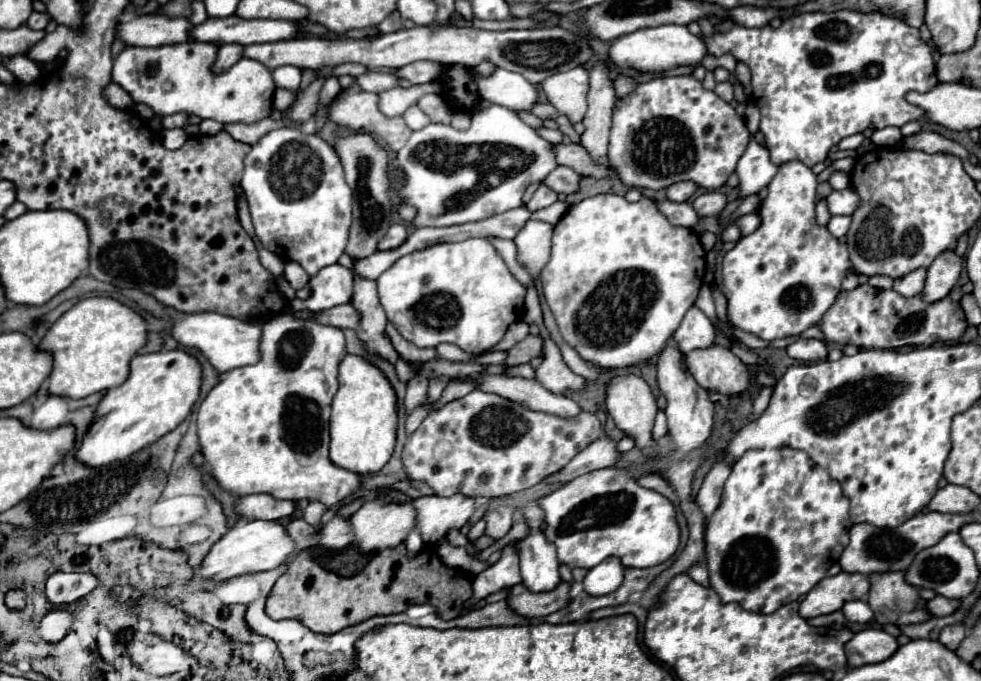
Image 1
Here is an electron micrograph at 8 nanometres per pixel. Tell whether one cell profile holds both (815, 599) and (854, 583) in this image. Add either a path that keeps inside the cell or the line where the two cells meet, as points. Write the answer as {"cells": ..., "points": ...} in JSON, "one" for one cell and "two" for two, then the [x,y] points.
{"cells":"one","points":[[835,597]]}

